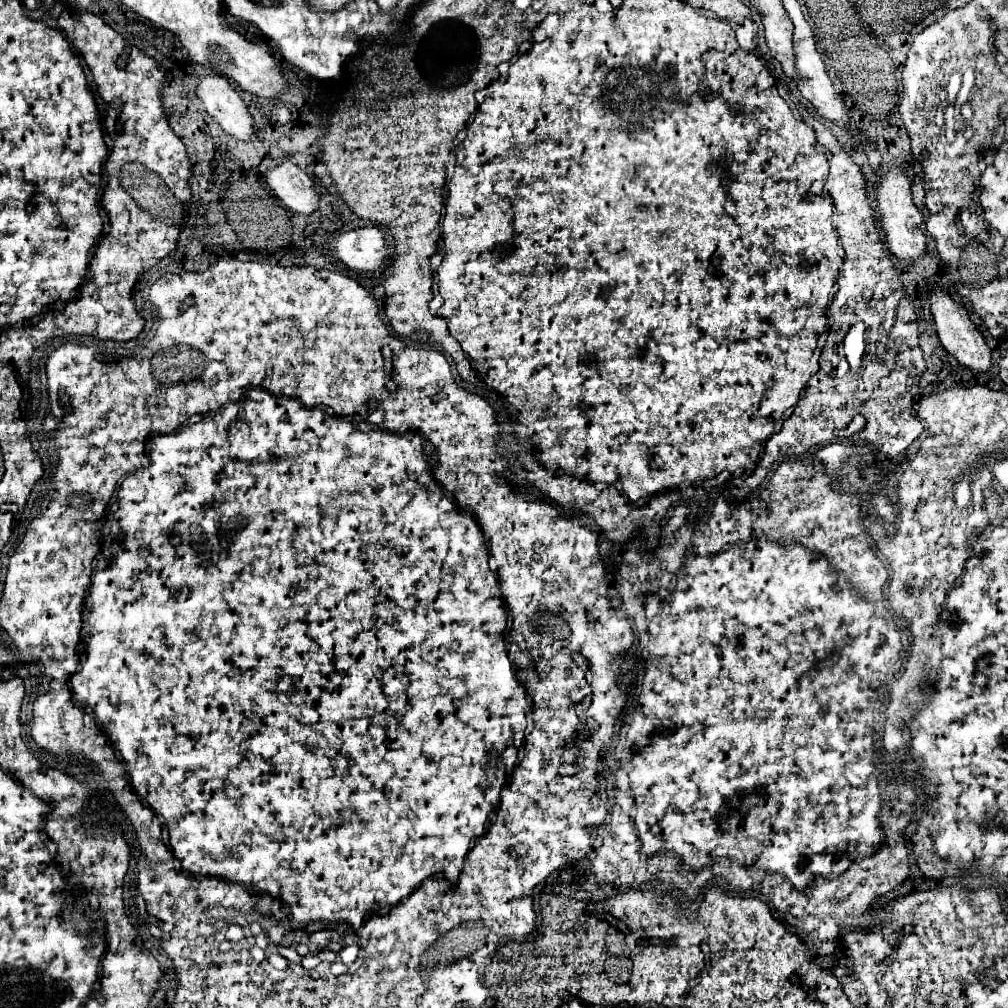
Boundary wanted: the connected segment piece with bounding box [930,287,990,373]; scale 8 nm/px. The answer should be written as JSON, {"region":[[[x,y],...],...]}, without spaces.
{"region":[[[934,287],[930,293],[930,311],[936,323],[936,333],[938,339],[942,343],[942,347],[954,355],[962,365],[970,367],[972,371],[986,371],[990,367],[990,349],[982,337],[982,333],[976,329],[976,325],[970,321],[968,311],[964,309],[964,305],[956,303],[954,297],[950,293],[944,293],[944,287]]]}

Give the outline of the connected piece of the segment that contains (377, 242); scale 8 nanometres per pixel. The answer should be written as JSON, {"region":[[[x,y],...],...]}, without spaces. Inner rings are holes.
{"region":[[[360,227],[340,233],[334,241],[334,249],[338,259],[354,271],[376,271],[392,255],[378,227]]]}

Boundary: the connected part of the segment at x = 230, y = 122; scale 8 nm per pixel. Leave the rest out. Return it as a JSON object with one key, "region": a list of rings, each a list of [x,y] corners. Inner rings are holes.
{"region":[[[202,75],[198,77],[196,97],[204,103],[206,113],[232,137],[250,141],[254,135],[252,115],[248,113],[244,101],[238,97],[234,87],[226,77]]]}

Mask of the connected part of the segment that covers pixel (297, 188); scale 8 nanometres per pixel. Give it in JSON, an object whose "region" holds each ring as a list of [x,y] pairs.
{"region":[[[282,161],[270,167],[264,175],[274,195],[292,211],[312,213],[318,207],[318,193],[312,179],[292,161]]]}

